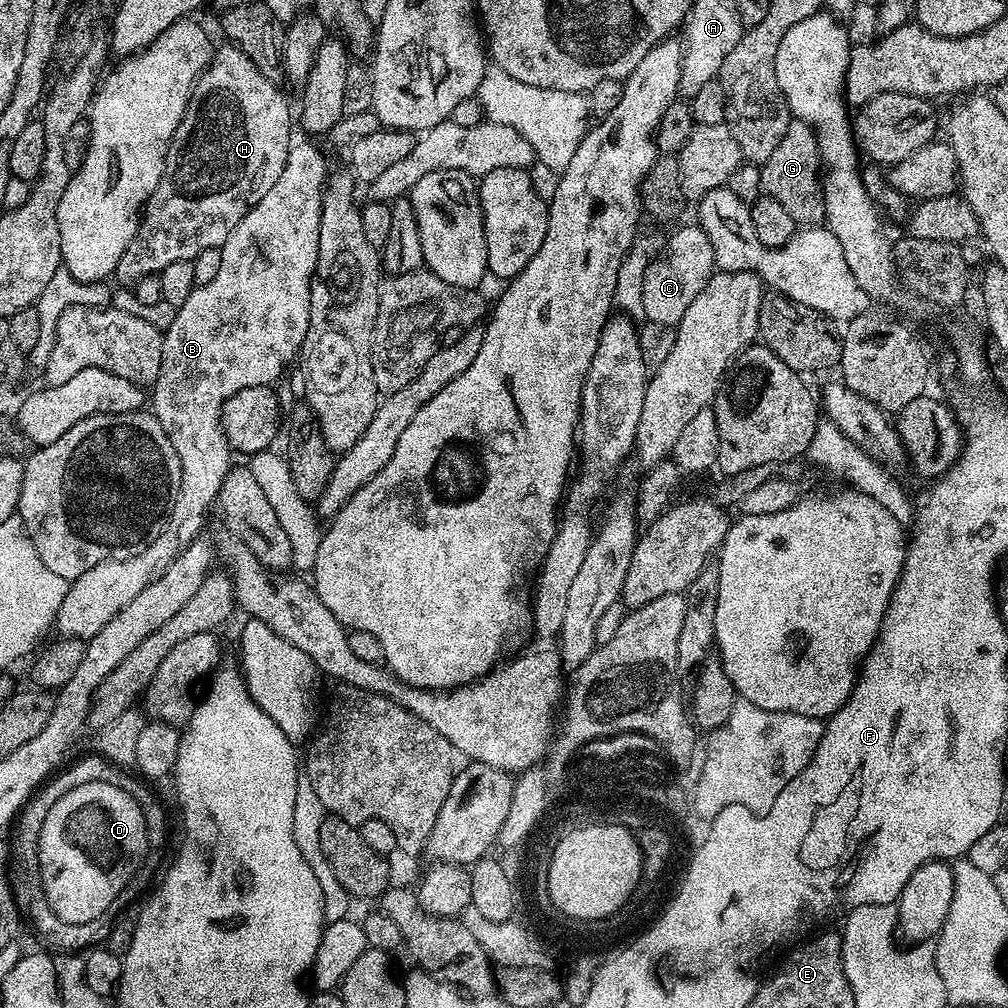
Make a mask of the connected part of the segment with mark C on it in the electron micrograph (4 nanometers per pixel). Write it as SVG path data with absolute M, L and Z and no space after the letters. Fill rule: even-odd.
M691 222L680 228L664 244L657 256L653 255L646 266L646 279L642 282L643 319L662 322L662 326L675 328L682 322L682 314L690 310L690 302L706 290L706 282L717 271L714 246L700 229L699 223Z

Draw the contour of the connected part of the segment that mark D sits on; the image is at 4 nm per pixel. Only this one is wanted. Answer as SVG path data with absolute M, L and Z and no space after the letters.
M86 782L86 786L74 786L74 790L70 790L70 794L58 798L58 802L54 802L54 806L50 806L50 810L46 814L46 822L42 822L42 834L38 842L38 858L40 859L40 882L44 887L46 902L50 904L54 914L58 914L58 918L62 918L62 922L81 924L103 916L113 907L119 892L126 887L128 880L145 863L145 856L148 855L148 852L148 831L144 821L144 811L140 809L138 802L134 802L134 798L130 798L130 794L126 794L126 790L122 790L118 786L110 786L110 782Z

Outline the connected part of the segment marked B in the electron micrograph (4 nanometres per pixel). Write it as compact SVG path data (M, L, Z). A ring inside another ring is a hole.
M293 143L286 158L286 166L274 186L230 230L226 242L218 249L220 265L218 274L205 284L197 284L196 288L182 302L174 314L174 322L163 331L162 366L158 370L158 378L150 388L150 411L162 422L162 430L166 430L166 438L170 438L170 446L174 446L174 454L178 454L180 463L180 489L178 498L174 498L174 506L169 512L166 523L160 533L151 540L138 554L125 560L107 560L82 574L68 585L66 598L62 598L62 606L56 615L55 631L69 640L91 640L118 610L130 606L150 582L162 578L166 574L166 566L186 550L193 540L201 535L200 527L204 524L204 515L213 511L217 503L219 488L226 479L229 469L234 464L234 453L228 447L226 434L220 425L222 406L226 398L238 394L238 390L246 390L250 386L275 385L275 380L288 368L288 363L299 357L304 346L306 330L310 322L310 290L312 275L316 273L318 262L318 230L322 222L322 198L324 185L330 175L328 160L312 144Z

